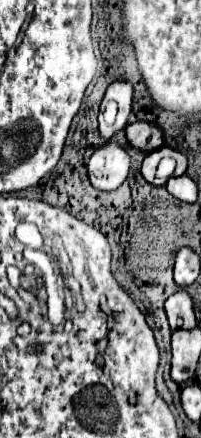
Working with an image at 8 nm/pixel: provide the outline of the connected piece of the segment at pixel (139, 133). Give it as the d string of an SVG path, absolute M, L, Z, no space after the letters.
M138 120L134 124L128 124L126 136L128 136L128 142L132 146L140 148L142 152L152 152L152 150L156 150L156 148L160 148L164 144L162 128L156 122Z

